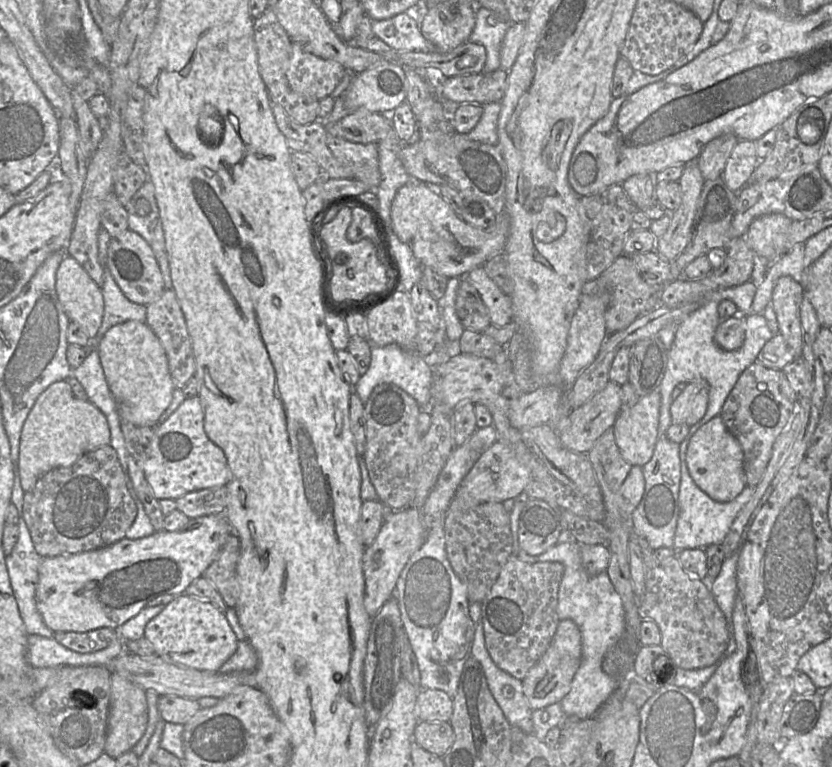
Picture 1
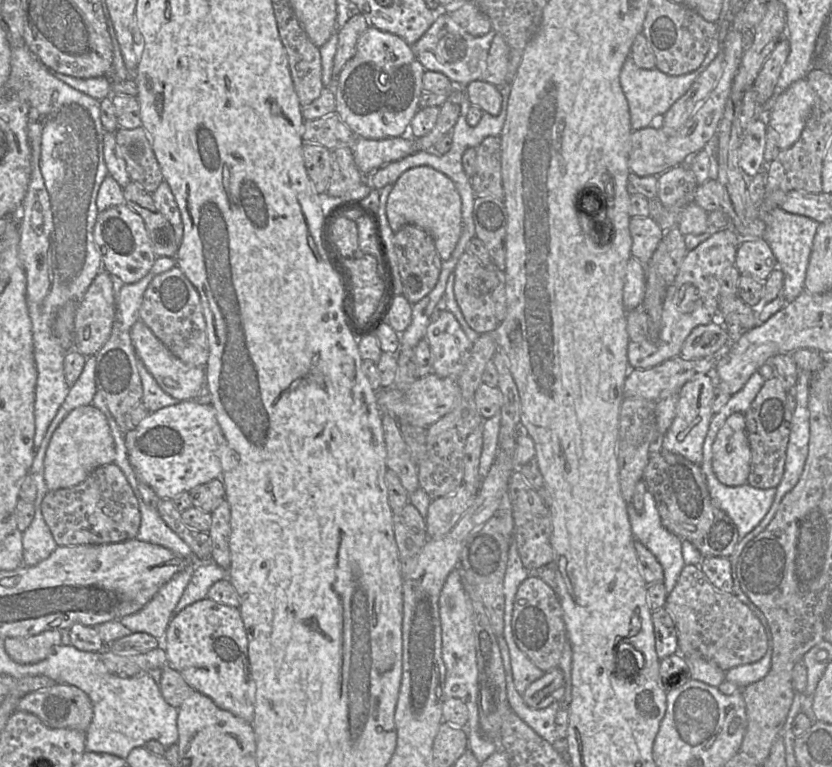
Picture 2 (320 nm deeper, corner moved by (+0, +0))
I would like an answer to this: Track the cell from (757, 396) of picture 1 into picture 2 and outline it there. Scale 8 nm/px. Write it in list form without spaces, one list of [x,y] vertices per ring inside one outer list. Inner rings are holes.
[[[778,377],[765,380],[761,390],[744,413],[751,464],[747,483],[754,488],[776,488],[782,480],[793,412],[786,401],[787,390]]]

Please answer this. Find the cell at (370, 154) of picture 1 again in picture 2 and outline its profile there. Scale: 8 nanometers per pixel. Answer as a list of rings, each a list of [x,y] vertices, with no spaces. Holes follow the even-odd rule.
[[[337,113],[314,120],[305,120],[304,142],[316,142],[330,150],[349,146],[353,153],[355,139],[356,135]]]

